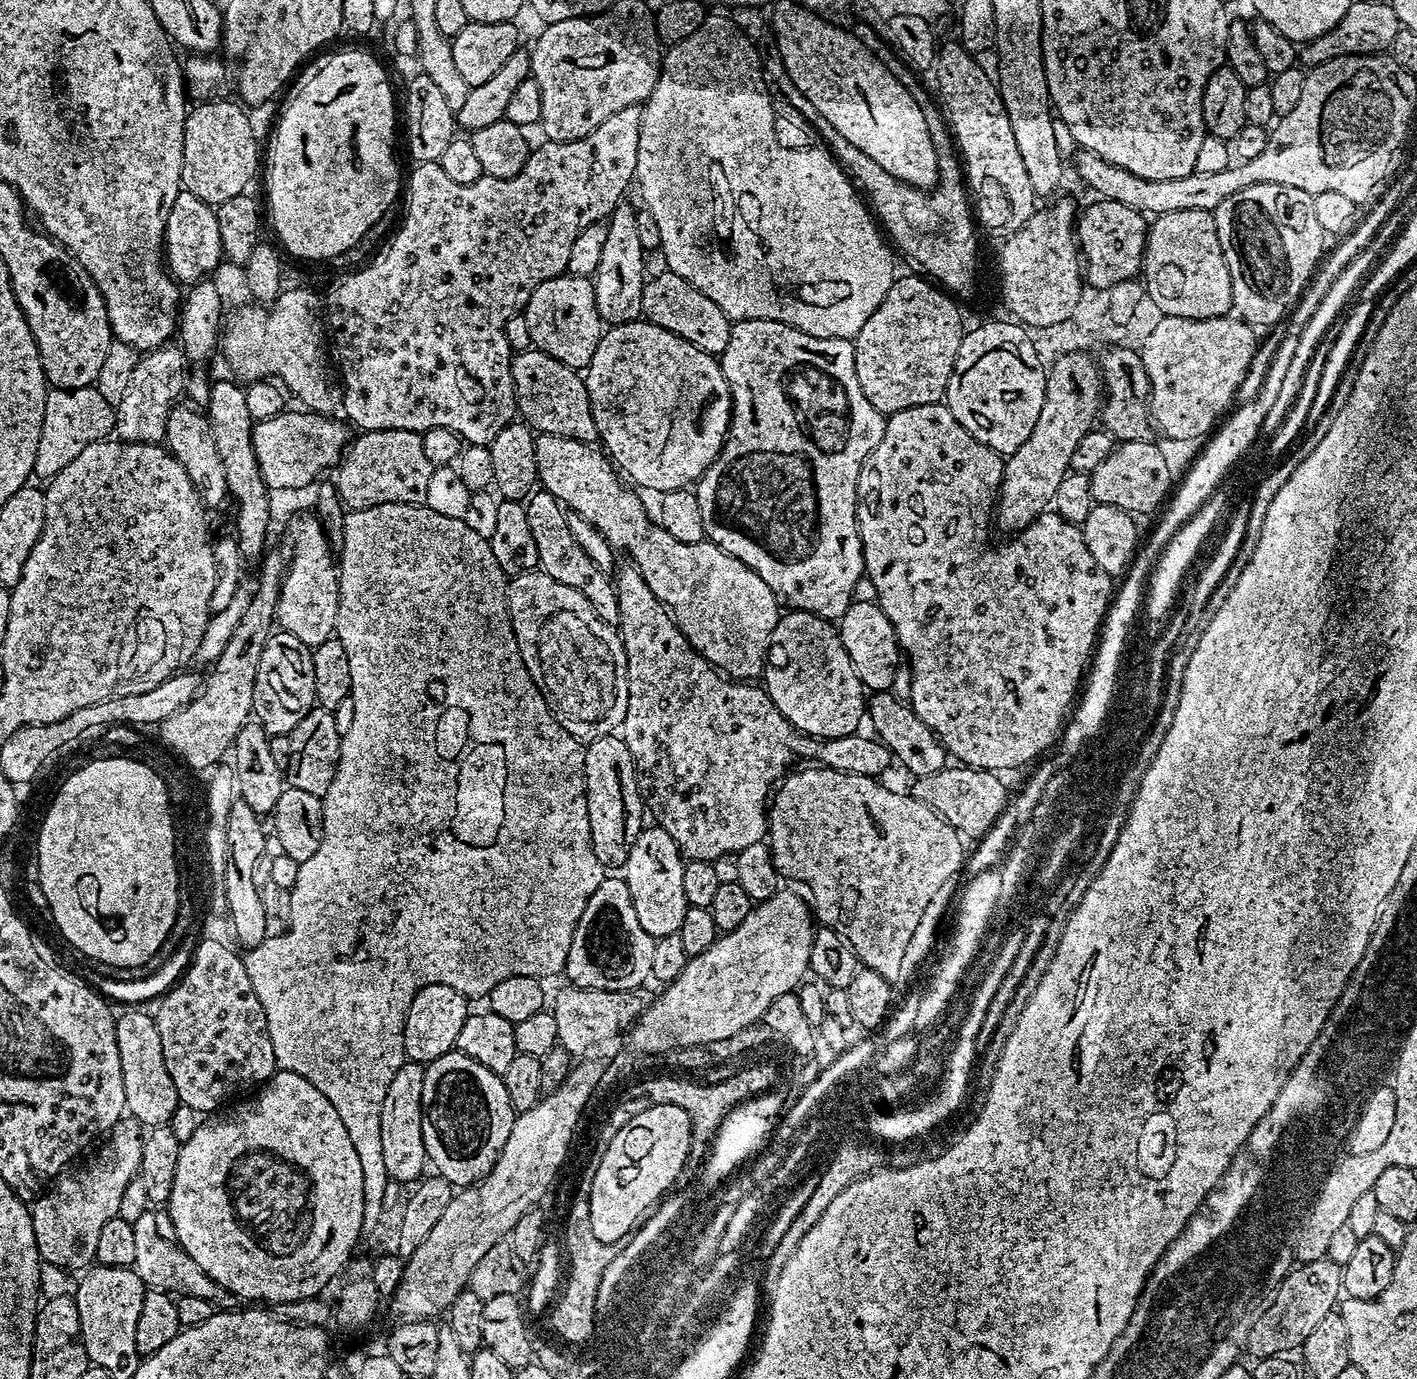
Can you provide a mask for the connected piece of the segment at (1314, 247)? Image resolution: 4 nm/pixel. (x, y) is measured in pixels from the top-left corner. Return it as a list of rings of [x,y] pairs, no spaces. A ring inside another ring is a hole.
[[[1255,184],[1230,194],[1216,208],[1218,242],[1230,270],[1232,306],[1245,324],[1281,323],[1309,287],[1326,252],[1326,237],[1314,214],[1312,198],[1313,193],[1298,190],[1298,186]]]

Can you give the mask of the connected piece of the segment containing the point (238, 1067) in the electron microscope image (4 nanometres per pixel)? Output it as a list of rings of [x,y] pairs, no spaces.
[[[220,940],[202,941],[192,952],[192,961],[184,977],[161,998],[160,1005],[154,1011],[158,1038],[162,1038],[162,1062],[166,1062],[166,1074],[170,1074],[170,1082],[174,1082],[180,1103],[201,1114],[212,1114],[208,1112],[222,1107],[231,1096],[239,1097],[257,1086],[267,1084],[278,1071],[274,1045],[270,1043],[270,1030],[266,1026],[266,1010],[262,1010],[260,996],[254,994],[244,959],[243,955]]]

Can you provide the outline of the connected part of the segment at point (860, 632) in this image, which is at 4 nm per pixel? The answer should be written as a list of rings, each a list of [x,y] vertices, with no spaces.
[[[857,599],[851,604],[838,621],[838,631],[842,646],[846,646],[846,654],[850,654],[850,662],[854,662],[854,670],[865,689],[869,693],[886,692],[893,687],[900,672],[902,649],[890,618],[886,618],[879,604],[868,600]]]

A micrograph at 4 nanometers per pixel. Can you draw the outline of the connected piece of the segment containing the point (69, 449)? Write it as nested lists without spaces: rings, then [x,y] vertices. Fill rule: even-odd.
[[[95,386],[51,387],[46,398],[46,410],[43,412],[42,434],[39,435],[33,475],[49,480],[79,456],[90,442],[107,439],[114,431],[115,414],[115,407],[108,404]]]

